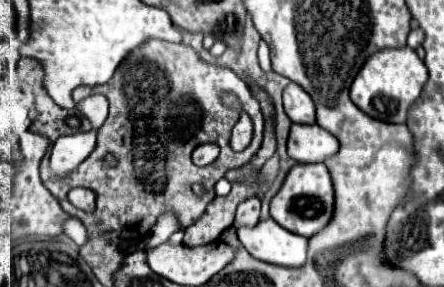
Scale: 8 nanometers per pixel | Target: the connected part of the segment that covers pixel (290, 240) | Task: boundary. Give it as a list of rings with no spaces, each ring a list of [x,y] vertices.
[[[261,219],[253,227],[239,227],[237,237],[259,261],[283,267],[301,267],[307,259],[307,239],[279,227],[273,219]]]

